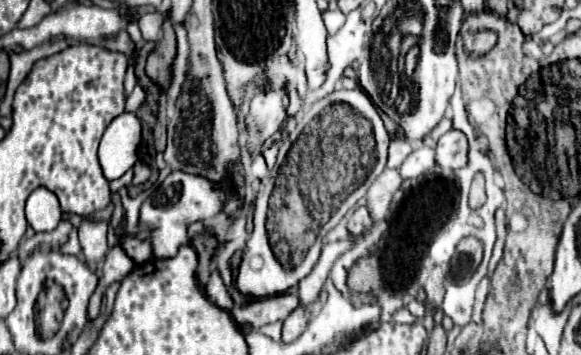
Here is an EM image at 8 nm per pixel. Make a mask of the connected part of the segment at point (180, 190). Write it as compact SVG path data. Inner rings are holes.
M172 172L170 176L166 176L160 188L142 202L140 218L138 218L140 226L150 228L150 244L154 258L174 258L178 248L188 242L188 234L186 234L188 226L192 222L220 214L226 196L228 192L214 188L210 180L188 176L186 172Z

